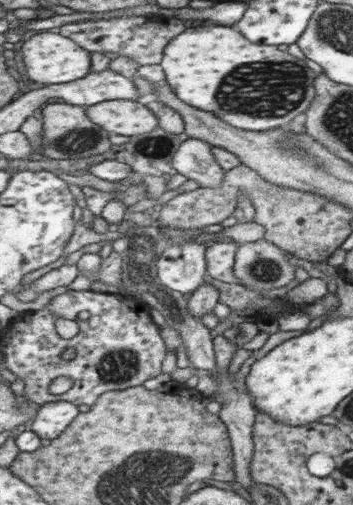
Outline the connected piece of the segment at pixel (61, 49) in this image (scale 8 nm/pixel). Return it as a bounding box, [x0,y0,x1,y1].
[21,32,91,85]

